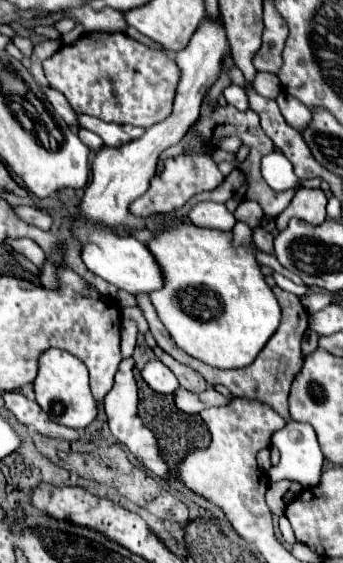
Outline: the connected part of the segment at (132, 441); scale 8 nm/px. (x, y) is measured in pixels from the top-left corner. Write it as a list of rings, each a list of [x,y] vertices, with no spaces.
[[[132,357],[122,359],[122,363],[120,363],[120,367],[116,371],[116,377],[114,377],[114,387],[110,389],[110,395],[106,395],[106,399],[104,399],[104,407],[106,407],[108,425],[110,425],[112,435],[120,443],[124,443],[136,455],[136,459],[140,459],[144,463],[146,469],[150,469],[158,477],[170,481],[170,477],[174,477],[174,473],[162,461],[152,431],[148,427],[144,427],[144,423],[138,417],[138,409],[136,409],[138,407],[138,387],[136,387],[136,379],[134,379],[134,359]]]

